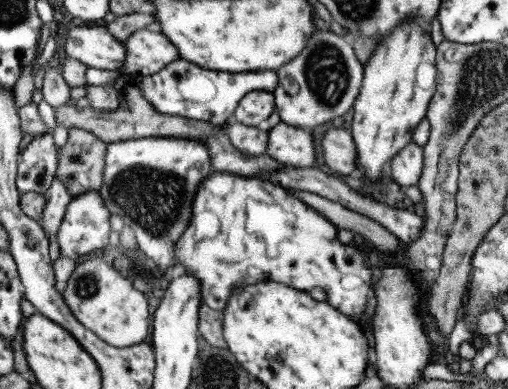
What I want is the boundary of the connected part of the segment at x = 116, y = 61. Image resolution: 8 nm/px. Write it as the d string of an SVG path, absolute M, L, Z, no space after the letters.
M74 26L68 32L67 57L96 69L122 71L126 58L124 42L110 35L104 26Z

